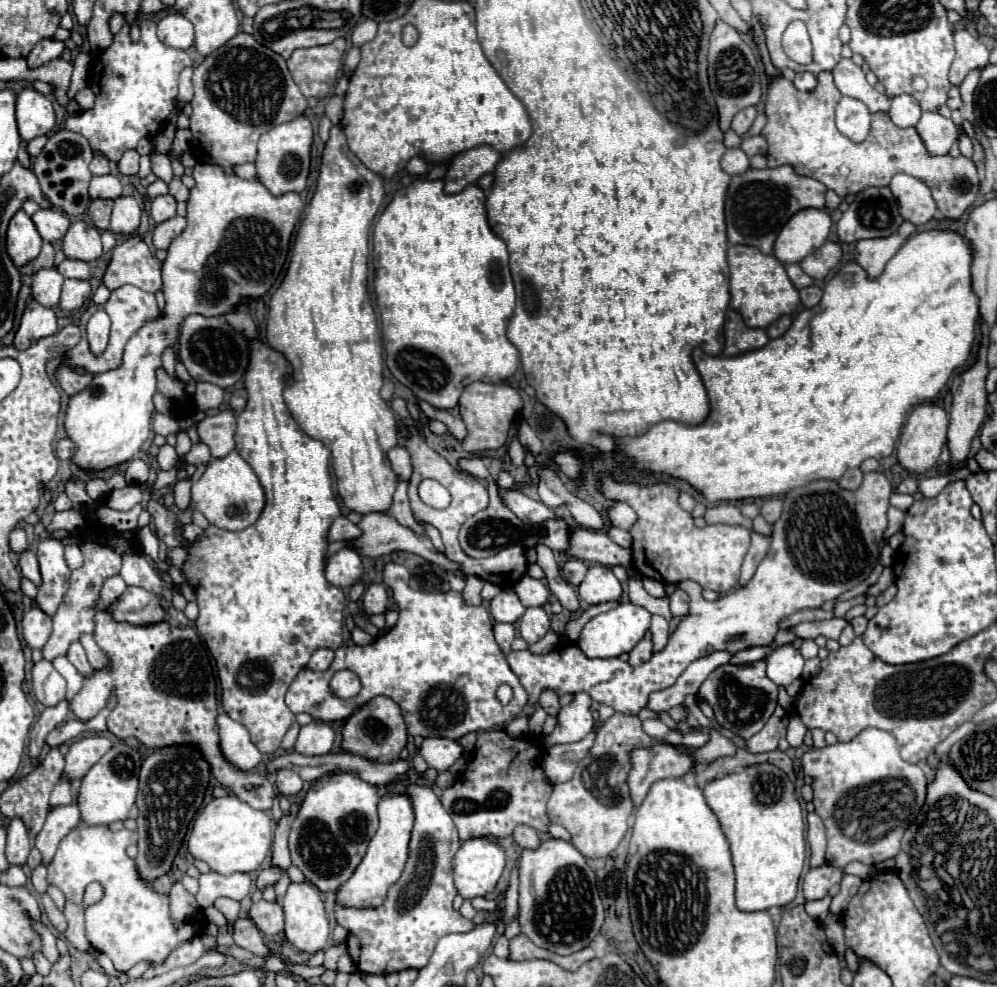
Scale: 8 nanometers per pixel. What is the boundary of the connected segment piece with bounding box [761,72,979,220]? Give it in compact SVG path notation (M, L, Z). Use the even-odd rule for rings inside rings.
M831 72L817 76L817 86L809 92L801 92L787 78L777 78L769 84L769 96L765 104L767 124L761 136L767 140L767 166L793 166L795 174L813 178L845 198L871 186L889 186L897 172L919 178L929 186L937 208L945 218L959 220L967 208L973 206L979 194L979 176L973 160L959 156L935 156L931 158L923 146L915 128L897 128L887 114L877 114L877 122L871 122L871 132L863 144L855 144L835 128L835 106L841 98L833 84Z

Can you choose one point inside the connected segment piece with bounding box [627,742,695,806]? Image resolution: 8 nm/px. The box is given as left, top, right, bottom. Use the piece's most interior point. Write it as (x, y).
(662, 760)

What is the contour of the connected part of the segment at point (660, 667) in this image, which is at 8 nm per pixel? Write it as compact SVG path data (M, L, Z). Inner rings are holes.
M883 472L865 474L861 486L853 492L839 488L833 480L815 480L791 490L785 496L781 518L773 524L771 550L753 578L745 586L713 602L701 596L701 586L697 582L683 580L679 588L691 598L689 614L681 618L667 646L655 652L645 664L631 666L621 658L589 660L573 644L543 656L529 654L527 650L511 650L507 662L527 690L529 704L539 700L543 688L551 688L559 696L587 692L593 700L611 706L615 712L637 714L647 706L651 692L673 686L691 662L719 650L737 654L747 648L769 646L783 618L799 610L821 608L825 600L833 600L861 584L873 572L879 558L877 544L887 528L891 490L893 486Z

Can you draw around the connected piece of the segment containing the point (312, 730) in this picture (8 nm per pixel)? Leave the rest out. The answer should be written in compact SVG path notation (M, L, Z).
M313 720L307 726L301 726L299 738L295 742L295 750L299 754L317 756L317 754L329 754L333 748L333 730L321 720Z

